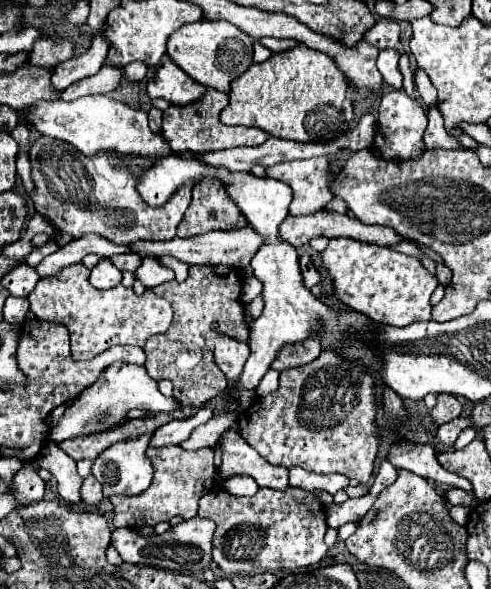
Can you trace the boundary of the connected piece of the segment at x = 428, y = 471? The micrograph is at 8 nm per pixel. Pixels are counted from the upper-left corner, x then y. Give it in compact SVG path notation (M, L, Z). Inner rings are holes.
M395 441L389 449L389 461L399 467L407 469L423 479L431 479L437 483L447 483L465 491L473 491L471 483L455 473L443 469L435 459L435 449L431 445L419 445L411 441Z

